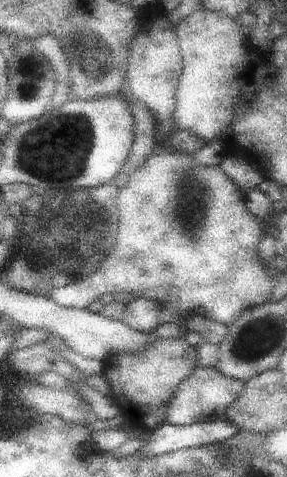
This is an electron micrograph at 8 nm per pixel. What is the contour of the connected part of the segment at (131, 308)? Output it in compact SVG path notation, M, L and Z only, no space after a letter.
M134 298L126 302L126 314L122 322L140 332L154 332L158 328L158 308L160 304L150 298Z

